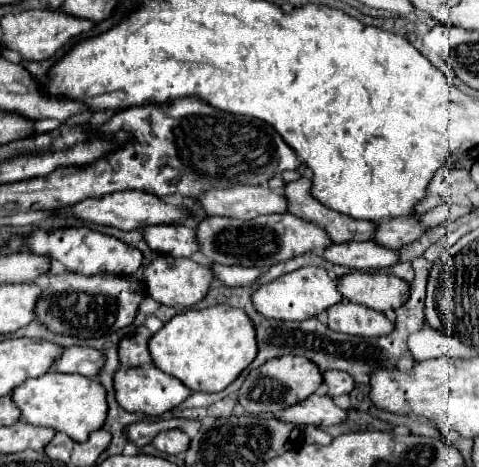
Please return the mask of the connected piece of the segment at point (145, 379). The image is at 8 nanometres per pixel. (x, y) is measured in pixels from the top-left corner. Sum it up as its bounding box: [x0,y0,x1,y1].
[113,365,191,417]

